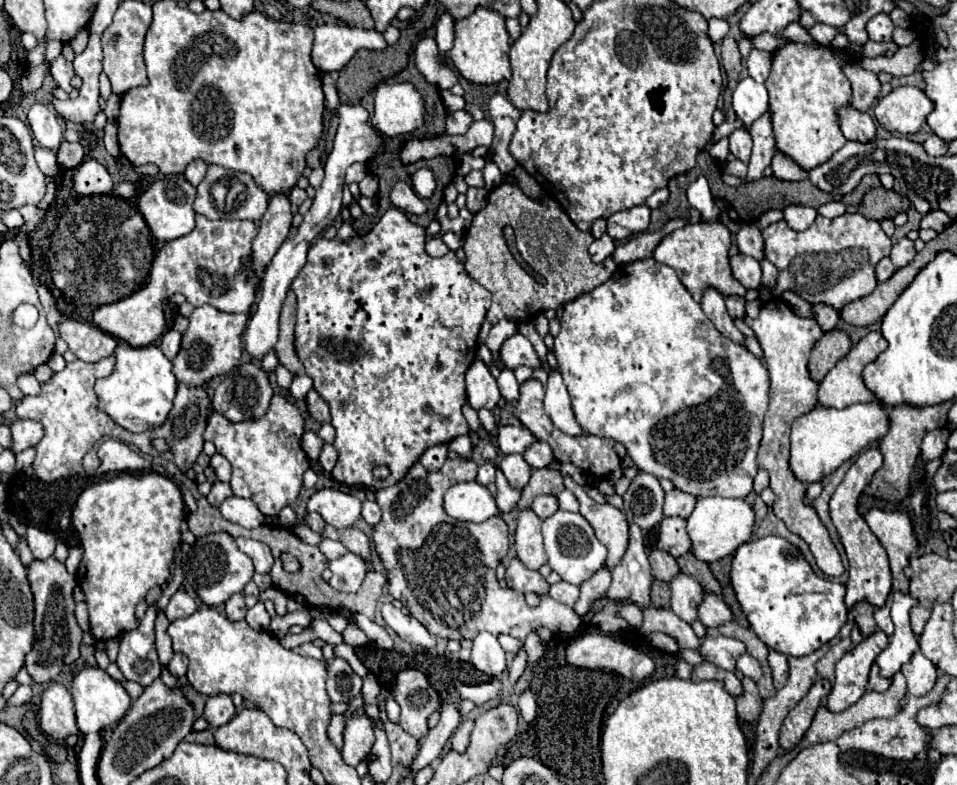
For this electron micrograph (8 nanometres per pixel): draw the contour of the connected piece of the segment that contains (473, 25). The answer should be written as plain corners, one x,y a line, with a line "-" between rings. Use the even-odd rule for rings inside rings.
476,9
468,19
458,21
454,29
456,29
456,39
450,51
450,59
466,81
478,85
492,85
510,79
510,61
508,61
510,35
504,27
502,15
488,9

